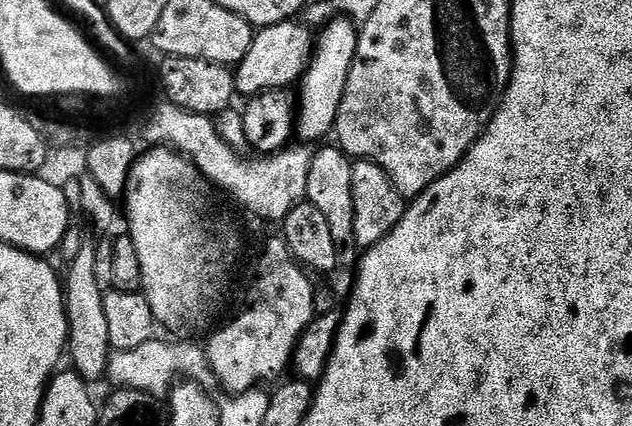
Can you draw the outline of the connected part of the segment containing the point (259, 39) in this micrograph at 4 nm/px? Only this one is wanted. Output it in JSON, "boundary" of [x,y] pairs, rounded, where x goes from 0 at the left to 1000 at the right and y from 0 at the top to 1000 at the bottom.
{"boundary":[[[451,47],[446,56],[434,56],[429,66],[403,73],[402,96],[392,127],[386,127],[383,143],[369,162],[370,211],[378,228],[394,230],[408,225],[413,216],[453,211],[460,204],[457,197],[470,200],[476,190],[478,174],[484,167],[484,153],[489,150],[494,129],[494,85],[491,94],[489,70],[472,54],[465,47]]]}

